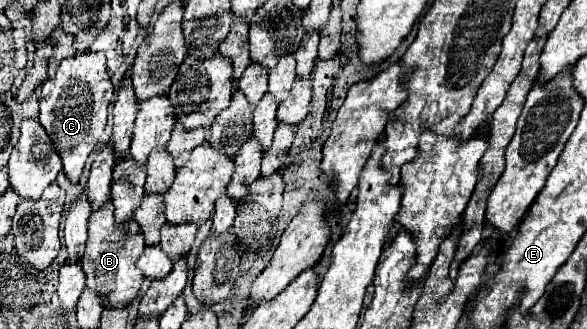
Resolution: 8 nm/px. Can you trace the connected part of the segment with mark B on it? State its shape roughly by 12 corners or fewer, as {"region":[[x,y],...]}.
{"region":[[105,203],[89,219],[81,267],[103,307],[125,309],[143,275],[135,219]]}

